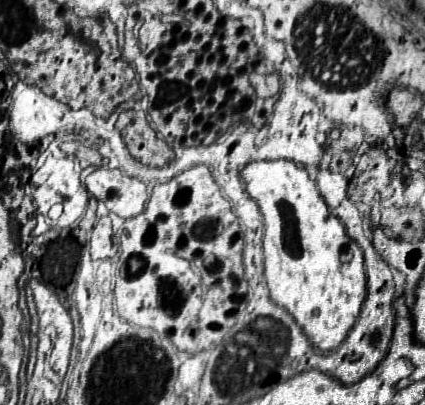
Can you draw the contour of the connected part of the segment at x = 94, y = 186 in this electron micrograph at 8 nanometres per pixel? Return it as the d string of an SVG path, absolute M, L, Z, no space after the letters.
M96 168L92 174L88 174L86 188L96 200L102 200L106 208L120 218L138 216L148 200L144 182L110 168Z

